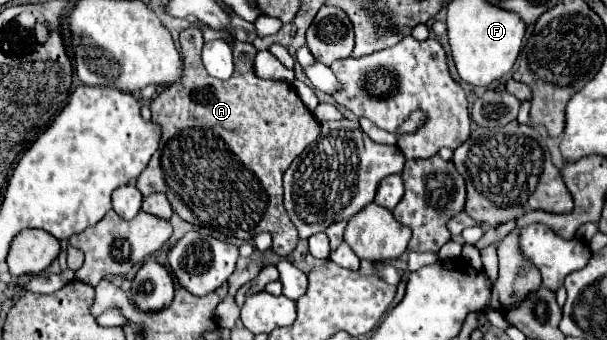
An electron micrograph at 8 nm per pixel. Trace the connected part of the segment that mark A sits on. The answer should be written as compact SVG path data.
M190 25L190 29L184 29L180 33L180 51L182 51L182 61L184 61L184 71L182 71L182 77L172 83L170 87L166 87L162 93L158 93L152 103L150 103L150 109L152 109L152 121L154 123L160 123L162 127L162 139L160 139L160 147L158 151L152 155L148 167L140 173L138 181L136 181L136 187L138 191L146 197L146 195L152 195L152 193L164 193L174 209L176 215L180 215L184 221L192 223L192 225L198 225L198 227L206 227L206 229L212 229L212 231L218 231L226 237L240 237L244 235L244 239L250 239L252 235L256 233L262 233L262 231L270 231L272 233L272 249L286 257L294 251L296 243L298 243L298 231L294 227L294 223L290 221L286 209L284 209L284 191L282 191L282 175L284 171L290 167L290 163L294 161L294 157L298 153L302 153L314 139L318 139L320 135L320 123L314 119L314 115L306 109L306 105L302 103L302 99L298 97L296 89L290 85L290 83L284 83L284 81L264 81L260 77L254 75L254 45L252 43L240 43L240 41L232 41L228 37L224 37L224 41L232 47L232 55L234 55L234 73L230 79L226 81L220 81L220 79L214 79L206 73L204 65L202 65L202 59L200 59L200 51L204 47L204 37L202 37L202 31L200 27L196 25Z

